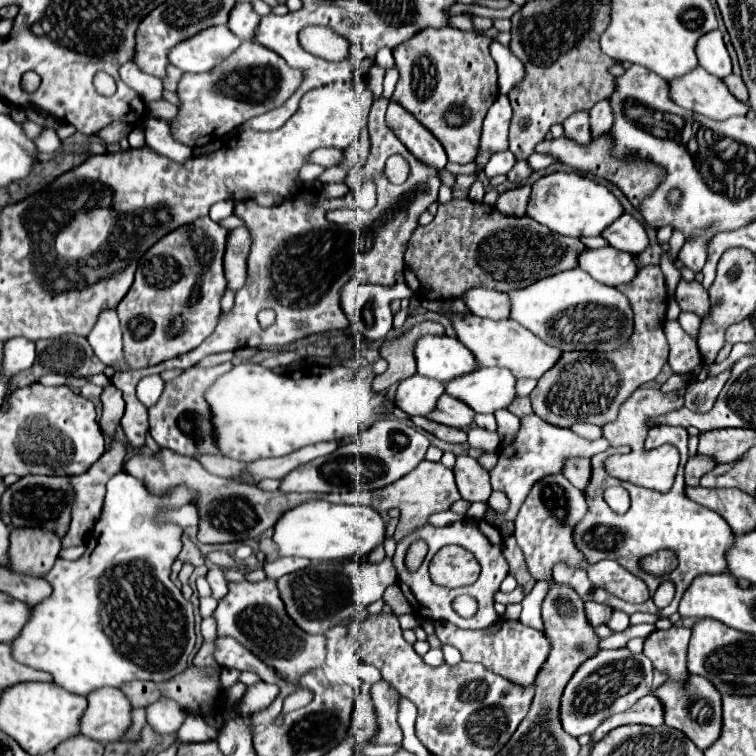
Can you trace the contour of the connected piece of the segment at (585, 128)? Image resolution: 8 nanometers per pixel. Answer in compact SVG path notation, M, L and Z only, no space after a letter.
M587 110L575 112L573 116L569 116L569 118L563 122L563 128L565 128L565 136L577 140L579 144L587 144L587 142L591 140L589 112L587 112Z

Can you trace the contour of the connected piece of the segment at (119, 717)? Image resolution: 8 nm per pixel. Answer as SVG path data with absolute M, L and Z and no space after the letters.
M99 688L87 696L87 712L83 714L83 736L109 744L109 742L119 742L125 738L127 730L133 724L133 706L129 698L119 690L119 688Z

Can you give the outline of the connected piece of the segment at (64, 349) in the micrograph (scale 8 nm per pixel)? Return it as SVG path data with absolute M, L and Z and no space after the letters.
M61 336L61 338L55 338L53 344L51 344L51 340L39 340L37 342L37 360L35 360L35 364L29 370L23 370L23 372L11 376L9 388L7 388L7 394L5 394L5 402L7 402L7 396L11 396L11 392L15 392L17 388L23 388L27 384L33 384L43 374L57 372L57 374L71 374L75 378L87 378L87 376L93 376L93 374L103 374L103 370L105 370L105 364L99 362L99 358L93 354L93 348L89 346L87 338Z

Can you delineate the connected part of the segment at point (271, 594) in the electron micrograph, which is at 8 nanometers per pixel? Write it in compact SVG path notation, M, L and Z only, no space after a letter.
M271 578L263 582L231 582L227 596L219 600L213 616L217 620L217 636L235 638L289 684L297 684L303 674L323 668L325 664L325 636L311 636L297 628L285 612L277 584Z

